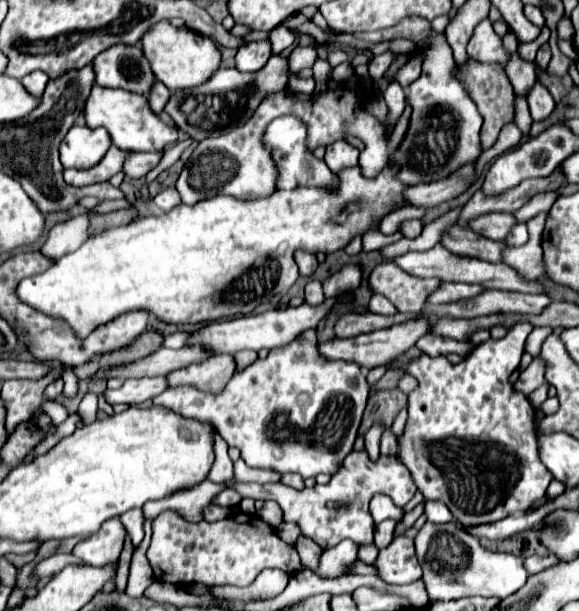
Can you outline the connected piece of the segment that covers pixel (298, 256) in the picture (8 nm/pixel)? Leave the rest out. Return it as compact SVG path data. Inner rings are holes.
M299 248L299 250L295 252L295 262L297 262L297 266L299 266L299 274L301 274L301 276L313 276L313 272L315 272L317 266L319 266L315 254L311 254L311 252L303 250L303 248Z

